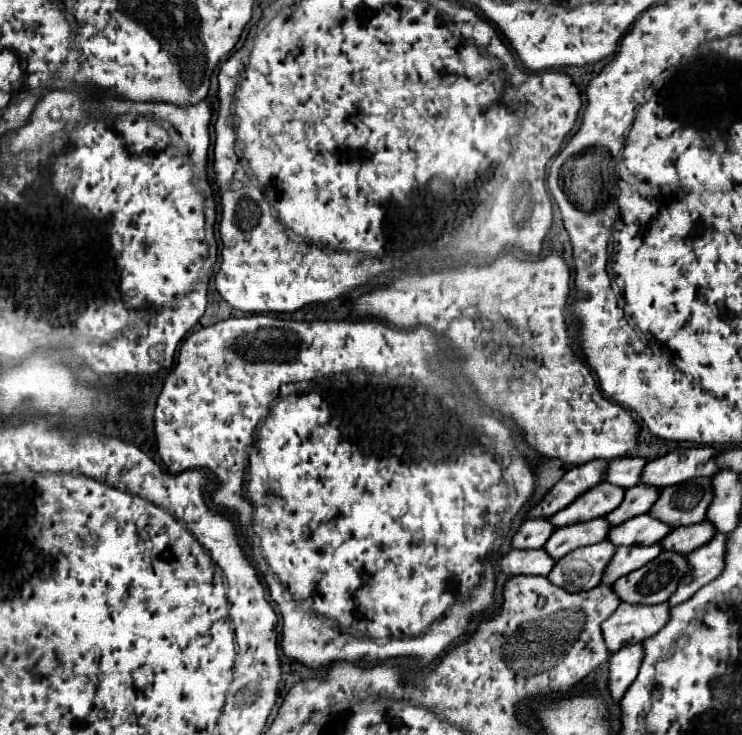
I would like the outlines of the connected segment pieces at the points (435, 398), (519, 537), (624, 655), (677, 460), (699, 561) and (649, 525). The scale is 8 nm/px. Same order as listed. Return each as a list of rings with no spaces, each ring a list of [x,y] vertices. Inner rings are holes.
[[[252,314],[252,316],[242,316],[242,318],[228,318],[228,320],[222,320],[222,322],[216,322],[216,324],[212,324],[212,326],[206,326],[206,328],[200,328],[200,330],[196,330],[196,332],[192,332],[186,340],[184,340],[184,344],[180,346],[180,352],[178,352],[178,362],[176,362],[176,366],[172,368],[172,372],[168,374],[168,378],[166,378],[166,382],[164,382],[164,388],[162,388],[162,394],[160,394],[160,398],[158,398],[158,404],[156,404],[156,416],[154,416],[154,430],[156,430],[156,442],[158,442],[158,454],[162,456],[162,462],[168,468],[181,468],[182,470],[187,469],[196,469],[196,468],[208,468],[210,472],[214,472],[216,474],[216,478],[218,478],[218,484],[212,492],[212,500],[214,500],[214,504],[216,506],[220,506],[222,510],[234,510],[234,512],[240,512],[242,514],[242,524],[244,526],[250,526],[252,522],[252,534],[254,534],[254,538],[256,540],[260,540],[260,545],[252,545],[252,549],[256,549],[256,560],[258,560],[258,565],[256,565],[256,569],[261,575],[262,579],[265,581],[266,585],[269,588],[270,596],[272,600],[277,604],[277,610],[282,614],[282,620],[284,620],[284,628],[282,628],[282,650],[284,650],[284,654],[290,658],[290,660],[296,660],[296,662],[302,662],[302,664],[308,664],[308,666],[326,666],[326,664],[330,664],[330,662],[336,662],[336,660],[346,660],[346,662],[360,662],[362,658],[366,658],[366,660],[370,660],[370,662],[374,662],[374,660],[388,660],[388,658],[396,658],[396,656],[414,656],[414,660],[420,664],[420,666],[426,666],[426,664],[430,664],[432,660],[436,660],[452,642],[457,641],[462,634],[464,634],[464,630],[466,630],[466,618],[470,618],[470,616],[474,616],[474,614],[480,614],[480,612],[484,612],[488,606],[490,606],[490,602],[492,602],[492,596],[494,596],[494,590],[496,585],[496,567],[491,563],[487,563],[484,570],[484,575],[482,578],[482,562],[484,562],[484,558],[492,552],[492,544],[494,544],[494,538],[496,538],[496,524],[498,524],[498,520],[500,520],[500,516],[502,516],[502,520],[506,522],[506,526],[510,524],[510,520],[520,512],[520,508],[528,502],[528,498],[532,496],[532,490],[534,490],[534,474],[532,474],[532,470],[530,470],[530,466],[524,462],[524,458],[518,454],[518,452],[514,452],[512,454],[512,460],[510,460],[510,464],[504,468],[504,464],[502,464],[502,458],[498,456],[498,452],[494,450],[494,444],[492,444],[492,438],[490,436],[486,436],[484,434],[484,428],[482,428],[482,416],[480,416],[480,410],[476,410],[476,406],[472,404],[472,402],[466,402],[464,398],[460,400],[462,404],[462,408],[464,408],[464,412],[466,414],[470,414],[470,420],[472,420],[472,424],[474,426],[478,426],[478,428],[472,428],[472,426],[462,426],[460,424],[460,416],[462,416],[462,412],[460,410],[456,410],[456,406],[452,404],[452,396],[454,394],[458,394],[456,392],[456,388],[452,388],[452,382],[450,380],[444,380],[444,378],[440,378],[440,376],[436,376],[436,374],[428,374],[424,380],[408,380],[408,378],[396,378],[396,380],[390,380],[390,378],[386,378],[386,376],[404,376],[404,374],[416,374],[416,366],[424,366],[424,368],[428,368],[428,362],[424,362],[424,358],[432,358],[432,354],[436,354],[436,338],[434,338],[434,334],[432,332],[428,332],[426,328],[416,328],[416,330],[410,330],[410,332],[402,332],[402,330],[394,330],[394,328],[390,328],[390,326],[386,326],[386,324],[382,324],[382,322],[372,322],[372,320],[358,320],[358,322],[348,322],[348,320],[340,320],[340,322],[296,322],[296,320],[280,320],[280,318],[270,318],[270,316],[264,316],[264,314]],[[352,368],[366,368],[366,370],[370,370],[370,372],[378,372],[378,374],[386,374],[386,376],[376,376],[376,374],[366,374],[364,370],[358,370],[358,372],[352,372]],[[304,380],[312,380],[312,382],[316,382],[316,380],[320,380],[316,386],[312,386],[312,388],[308,388],[306,392],[296,392],[296,390],[288,390],[288,392],[284,392],[284,394],[280,394],[280,386],[282,384],[296,384],[296,382],[304,382]],[[264,420],[264,424],[260,426],[260,430],[258,430],[258,442],[256,442],[256,446],[254,446],[254,432],[256,432],[256,428],[258,428],[258,424]],[[502,470],[504,470],[504,482],[506,482],[506,486],[512,490],[512,496],[510,496],[510,504],[508,504],[508,488],[504,488],[504,482],[502,482]],[[372,638],[392,638],[392,640],[388,640],[386,644],[382,644],[382,642],[378,642],[378,640],[372,640]]]
[[[534,518],[534,520],[526,520],[522,522],[522,526],[518,528],[518,532],[512,538],[512,548],[518,550],[532,550],[532,548],[542,548],[544,542],[550,538],[550,534],[554,532],[552,524],[548,522],[548,518]]]
[[[642,644],[624,646],[622,650],[610,656],[610,672],[608,672],[608,690],[612,700],[622,700],[630,682],[636,678],[640,662],[642,662]]]
[[[686,448],[648,462],[642,470],[640,482],[654,488],[664,488],[698,476],[714,476],[716,472],[718,466],[714,448]]]
[[[716,534],[710,542],[706,542],[704,546],[696,548],[690,554],[686,554],[692,578],[690,578],[688,584],[678,586],[676,592],[672,594],[672,598],[668,598],[670,606],[676,606],[676,604],[688,600],[704,584],[708,584],[716,576],[720,576],[720,572],[724,568],[724,542],[726,542],[726,536],[724,534]]]
[[[648,514],[630,518],[620,526],[612,526],[608,532],[608,540],[618,546],[652,546],[658,544],[666,534],[668,526],[664,522],[656,522],[656,518],[648,518]]]

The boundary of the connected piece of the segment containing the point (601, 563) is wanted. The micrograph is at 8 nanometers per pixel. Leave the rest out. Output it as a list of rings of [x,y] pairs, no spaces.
[[[598,542],[596,546],[576,548],[560,562],[554,564],[550,574],[546,576],[552,584],[564,588],[566,592],[582,592],[600,584],[602,572],[612,558],[616,548],[610,542]]]

